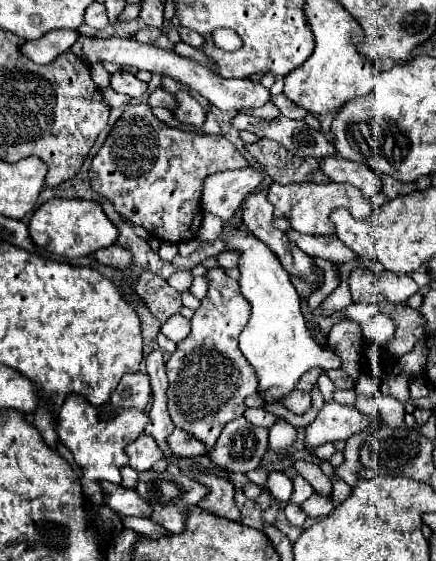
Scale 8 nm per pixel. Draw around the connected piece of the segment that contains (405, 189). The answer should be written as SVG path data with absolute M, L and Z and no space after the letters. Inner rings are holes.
M381 175L381 181L383 181L383 193L393 199L397 195L407 195L407 193L413 193L417 189L415 183L399 183L397 179L389 177L389 175Z

